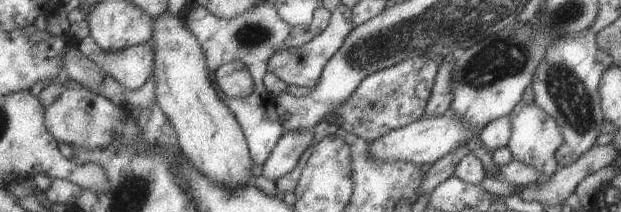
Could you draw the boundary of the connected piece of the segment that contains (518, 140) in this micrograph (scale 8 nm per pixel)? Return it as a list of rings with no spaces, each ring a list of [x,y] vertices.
[[[519,100],[509,116],[512,119],[512,134],[507,147],[511,150],[514,160],[532,165],[542,171],[542,176],[535,184],[546,182],[560,168],[554,158],[555,151],[564,142],[560,125],[535,102],[525,103],[524,100]]]

